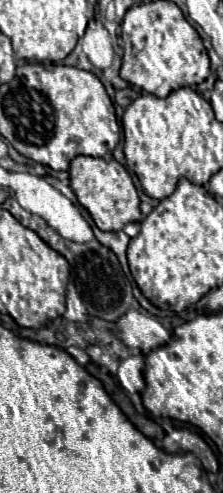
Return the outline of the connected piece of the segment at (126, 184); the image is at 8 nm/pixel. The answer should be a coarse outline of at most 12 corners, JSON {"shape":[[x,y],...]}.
{"shape":[[76,156],[70,188],[100,230],[140,222],[140,198],[116,160]]}

